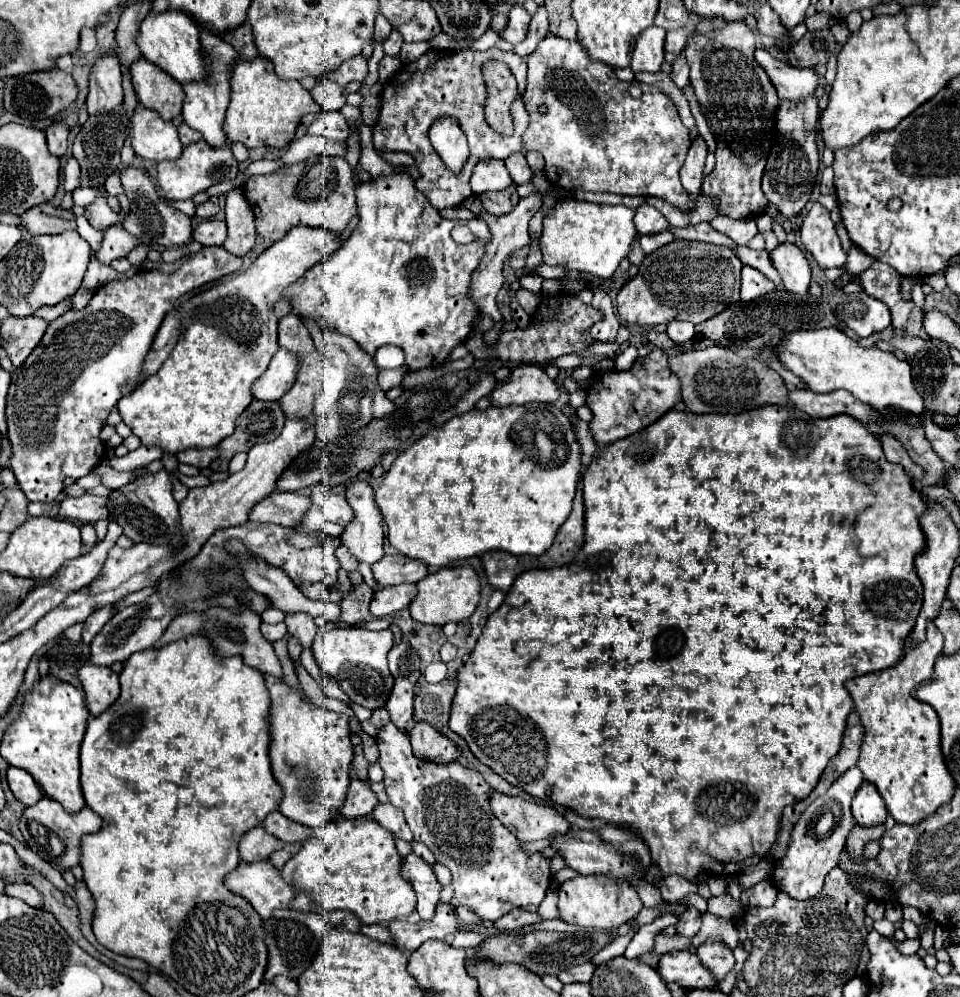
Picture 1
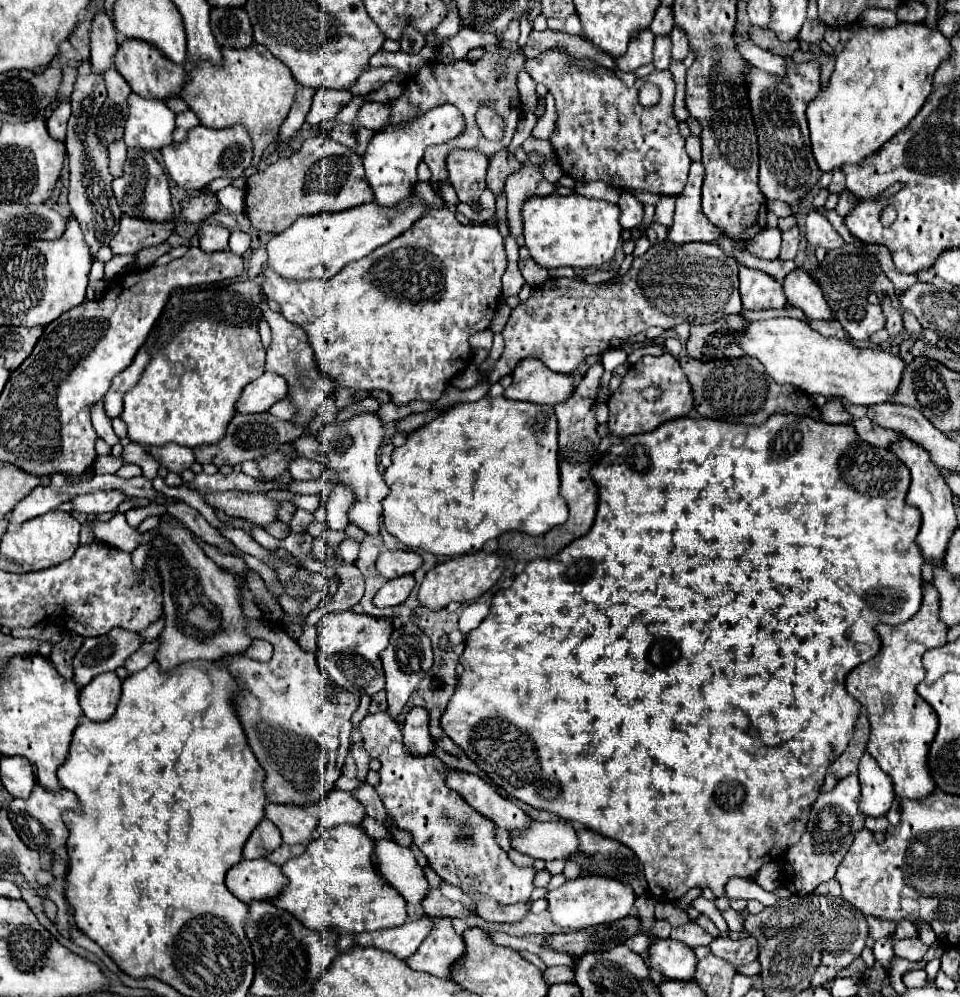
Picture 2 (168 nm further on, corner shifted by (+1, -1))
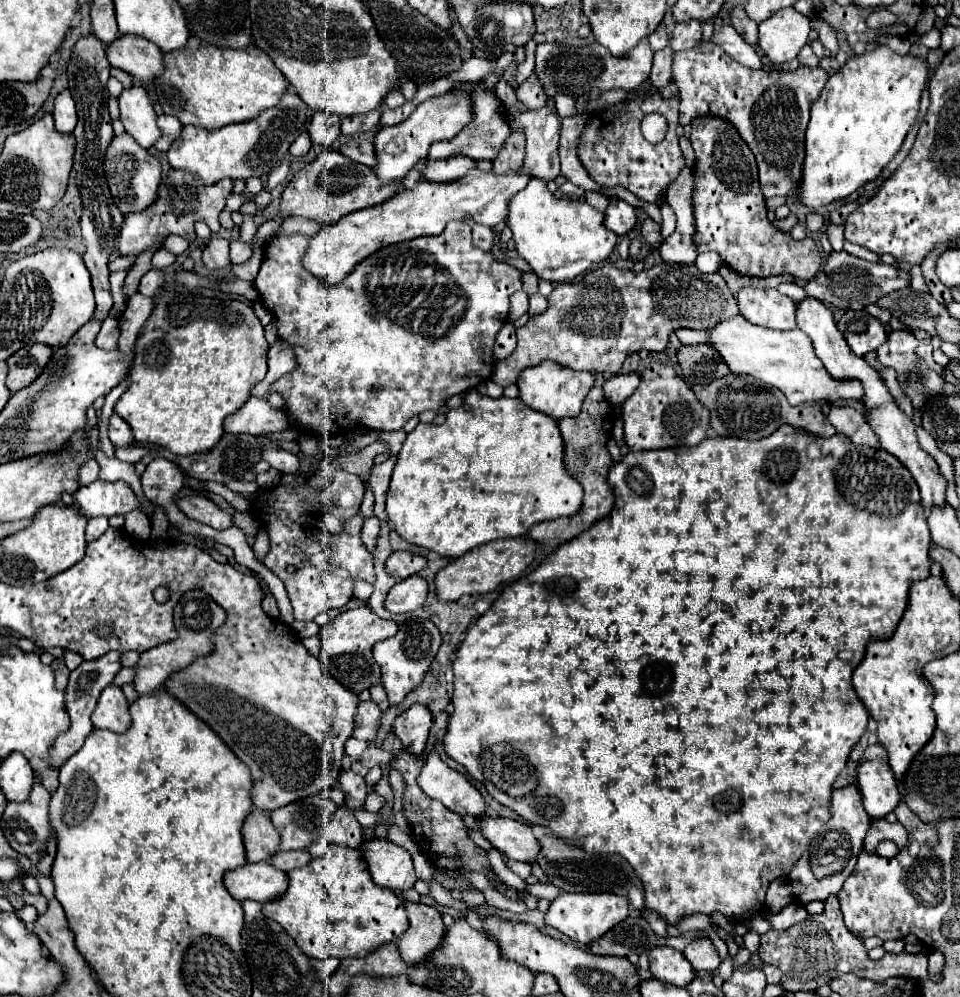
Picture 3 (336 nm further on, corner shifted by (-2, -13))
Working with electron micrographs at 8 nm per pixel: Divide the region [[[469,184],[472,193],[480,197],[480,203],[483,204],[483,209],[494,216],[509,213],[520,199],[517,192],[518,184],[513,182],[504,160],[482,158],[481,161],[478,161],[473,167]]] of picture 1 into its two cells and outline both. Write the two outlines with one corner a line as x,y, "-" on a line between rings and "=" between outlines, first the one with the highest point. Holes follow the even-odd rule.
482,158
470,174
470,188
474,195
479,196
485,191
502,191
511,185
513,179
509,174
504,160
=
511,182
511,185
502,191
485,191
479,195
483,209
494,216
509,213
520,199
517,186
516,182

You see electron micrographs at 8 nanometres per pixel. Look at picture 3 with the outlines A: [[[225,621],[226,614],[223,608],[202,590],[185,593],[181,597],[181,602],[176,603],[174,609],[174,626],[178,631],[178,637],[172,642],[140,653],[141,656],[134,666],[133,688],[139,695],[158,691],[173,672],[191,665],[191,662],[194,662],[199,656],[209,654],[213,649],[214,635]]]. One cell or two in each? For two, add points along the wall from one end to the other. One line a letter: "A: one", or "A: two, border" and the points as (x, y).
A: one

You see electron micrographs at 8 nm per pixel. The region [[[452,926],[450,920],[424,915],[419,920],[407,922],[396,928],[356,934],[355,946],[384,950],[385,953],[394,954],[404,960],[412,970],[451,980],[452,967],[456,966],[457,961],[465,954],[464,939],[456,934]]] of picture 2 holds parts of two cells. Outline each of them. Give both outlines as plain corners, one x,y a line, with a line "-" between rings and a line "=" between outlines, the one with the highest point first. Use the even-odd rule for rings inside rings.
424,915
419,920
407,922
396,928
356,934
355,946
384,950
385,953
394,954
406,961
406,958
415,954
422,945
422,941
428,937
433,926
433,917
=
437,917
433,919
432,931
415,954
406,958
405,962
412,970
451,980
452,967
465,954
464,939
456,934
450,920

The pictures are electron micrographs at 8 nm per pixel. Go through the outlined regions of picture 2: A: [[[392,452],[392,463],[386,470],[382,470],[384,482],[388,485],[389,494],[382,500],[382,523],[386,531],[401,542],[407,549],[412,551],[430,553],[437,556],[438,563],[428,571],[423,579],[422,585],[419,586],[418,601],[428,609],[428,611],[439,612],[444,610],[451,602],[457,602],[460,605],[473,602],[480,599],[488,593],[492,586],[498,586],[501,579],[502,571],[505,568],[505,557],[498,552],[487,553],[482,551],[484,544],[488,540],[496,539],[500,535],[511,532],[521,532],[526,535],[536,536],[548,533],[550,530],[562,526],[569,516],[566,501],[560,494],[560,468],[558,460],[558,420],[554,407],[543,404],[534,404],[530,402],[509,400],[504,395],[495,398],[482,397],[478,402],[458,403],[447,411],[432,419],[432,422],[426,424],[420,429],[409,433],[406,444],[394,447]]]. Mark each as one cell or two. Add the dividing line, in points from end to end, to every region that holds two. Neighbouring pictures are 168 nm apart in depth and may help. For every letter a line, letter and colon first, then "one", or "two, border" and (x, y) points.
A: two, border (481, 550), (460, 555), (440, 559)

